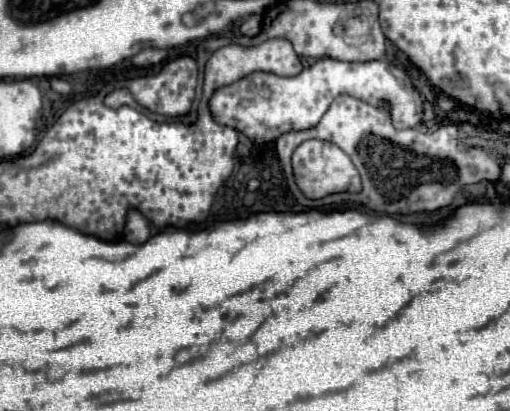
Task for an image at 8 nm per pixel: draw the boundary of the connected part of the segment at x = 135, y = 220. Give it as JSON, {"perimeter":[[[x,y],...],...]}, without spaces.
{"perimeter":[[[128,208],[126,214],[126,226],[124,226],[124,240],[132,242],[132,244],[142,244],[150,238],[150,226],[148,220],[136,210],[136,208]]]}

